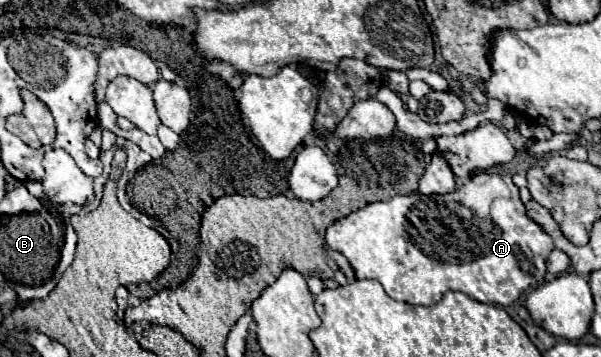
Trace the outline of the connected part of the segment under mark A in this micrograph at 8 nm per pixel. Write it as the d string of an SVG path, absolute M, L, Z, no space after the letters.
M503 178L503 182L509 186L509 198L493 200L487 214L469 208L461 190L443 196L393 196L387 202L367 204L327 228L327 246L349 260L356 279L379 280L391 298L413 306L431 306L441 300L445 290L465 292L483 304L509 306L521 292L545 282L545 260L553 250L553 240L539 224L529 220L517 186L509 178Z

